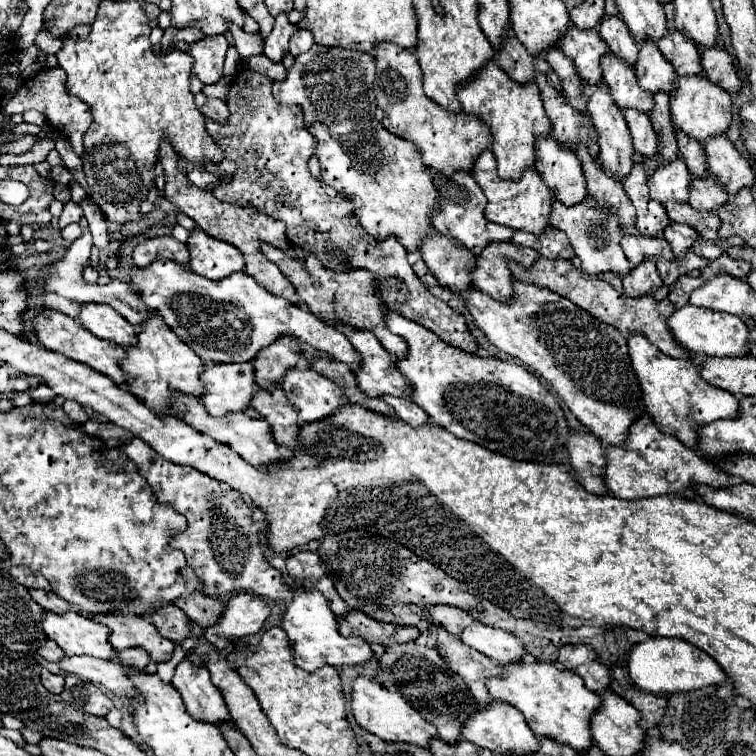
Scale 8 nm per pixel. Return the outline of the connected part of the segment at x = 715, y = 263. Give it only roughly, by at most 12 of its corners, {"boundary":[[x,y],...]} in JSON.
{"boundary":[[727,254],[711,260],[699,270],[703,280],[723,272],[737,278],[747,278],[751,264],[733,260]]}

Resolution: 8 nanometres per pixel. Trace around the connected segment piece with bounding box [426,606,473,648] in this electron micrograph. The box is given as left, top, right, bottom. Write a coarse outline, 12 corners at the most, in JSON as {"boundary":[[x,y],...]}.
{"boundary":[[427,606],[434,622],[426,644],[437,645],[436,635],[443,626],[459,636],[473,624],[471,614],[457,606]]}

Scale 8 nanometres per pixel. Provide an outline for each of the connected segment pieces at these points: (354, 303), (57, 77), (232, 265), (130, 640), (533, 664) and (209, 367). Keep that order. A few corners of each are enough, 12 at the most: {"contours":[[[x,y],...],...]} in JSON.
{"contours":[[[291,244],[263,254],[327,324],[371,330],[397,358],[407,342],[383,322],[375,276],[329,270]],[[43,68],[5,106],[39,110],[83,156],[91,108],[65,92],[65,70]],[[191,230],[187,268],[209,280],[245,270],[229,242]],[[89,614],[111,628],[115,650],[141,646],[153,662],[171,658],[175,646],[143,616]],[[527,654],[487,678],[537,738],[593,744],[601,698],[557,662]],[[253,362],[201,374],[211,416],[241,412],[255,392]]]}

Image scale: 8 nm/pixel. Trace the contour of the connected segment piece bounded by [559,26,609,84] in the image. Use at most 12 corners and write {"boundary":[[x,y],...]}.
{"boundary":[[569,26],[559,48],[579,76],[601,82],[599,60],[609,52],[597,30]]}

